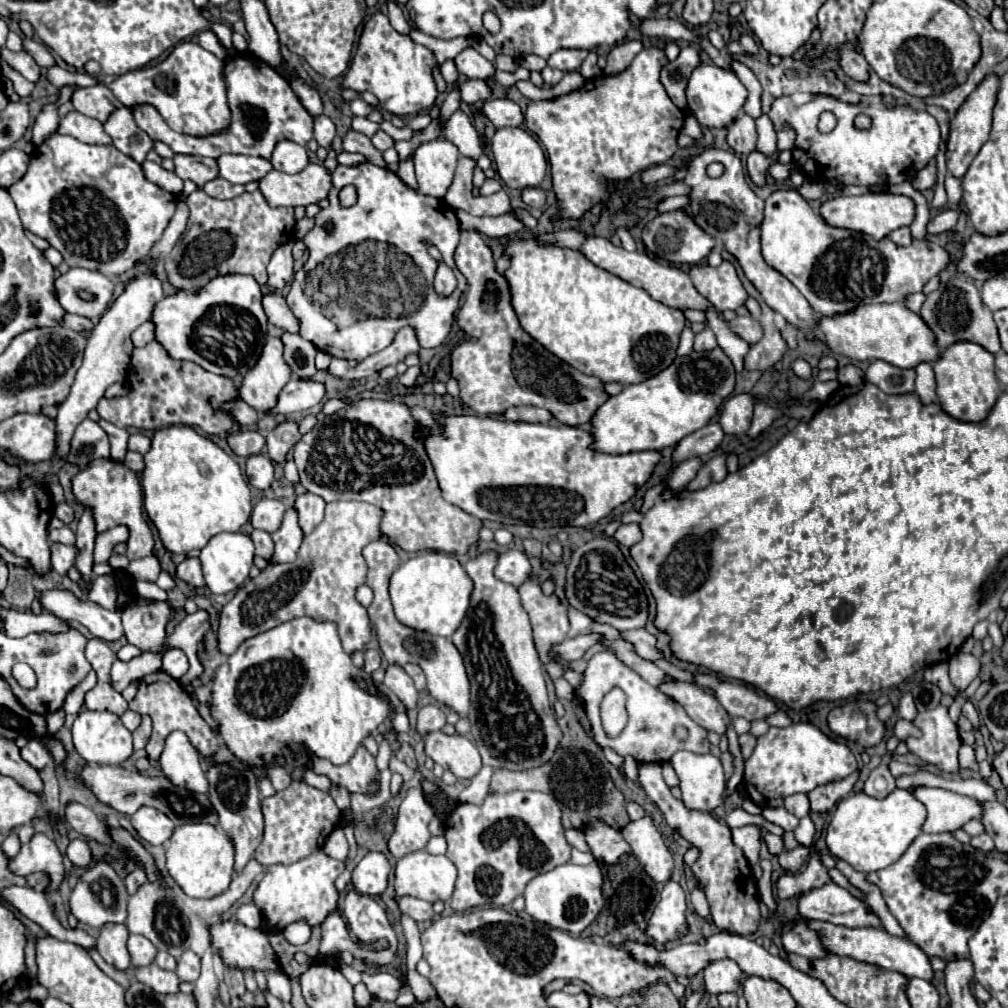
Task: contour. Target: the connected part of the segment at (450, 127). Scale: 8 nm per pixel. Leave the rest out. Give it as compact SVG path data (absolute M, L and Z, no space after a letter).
M457 110L447 120L447 124L443 128L443 136L459 148L461 156L469 156L469 158L479 160L479 156L483 154L483 150L479 146L479 136L463 110Z

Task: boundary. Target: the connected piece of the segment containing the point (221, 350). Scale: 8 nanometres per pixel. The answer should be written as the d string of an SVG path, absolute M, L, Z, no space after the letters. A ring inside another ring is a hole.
M227 274L217 276L207 282L199 292L179 290L173 296L165 296L155 304L151 322L155 324L155 340L163 344L167 354L175 360L191 360L213 374L223 374L235 378L237 374L245 374L259 358L261 348L265 344L267 334L267 316L261 308L261 288L253 276L245 274ZM235 350L235 358L229 358L229 352Z

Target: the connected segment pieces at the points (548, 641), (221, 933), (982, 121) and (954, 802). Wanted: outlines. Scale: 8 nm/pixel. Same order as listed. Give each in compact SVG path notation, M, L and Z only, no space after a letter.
M531 578L531 580L527 580L523 586L519 586L519 594L521 594L521 602L523 602L523 606L525 606L525 610L527 610L529 618L531 618L531 624L533 624L533 638L535 638L535 646L537 646L537 650L539 650L541 662L545 664L545 668L547 668L547 672L549 672L549 676L551 676L551 678L553 678L553 682L555 682L557 696L559 696L559 698L567 698L567 700L571 700L571 698L575 696L573 686L571 686L571 684L563 678L563 670L561 670L561 666L559 666L559 664L551 658L551 652L549 652L549 648L551 648L553 644L563 642L563 640L567 638L567 632L569 632L567 610L565 610L565 606L559 602L559 598L557 598L557 596L545 596L545 594L541 592L539 584L537 584L533 578Z
M225 920L211 926L211 940L221 950L227 966L243 970L279 968L269 948L269 940L261 930L243 926L237 920Z
M989 74L983 78L983 82L979 82L979 86L969 94L969 98L963 102L963 106L953 116L951 134L947 140L947 168L955 178L963 178L975 154L987 142L987 136L991 132L991 112L995 108L997 94L999 94L999 76Z
M915 788L915 798L927 808L923 832L941 834L955 832L971 818L981 818L981 806L969 796L961 796L941 788Z

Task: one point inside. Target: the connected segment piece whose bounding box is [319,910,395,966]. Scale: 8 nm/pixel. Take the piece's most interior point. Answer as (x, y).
(336, 937)

